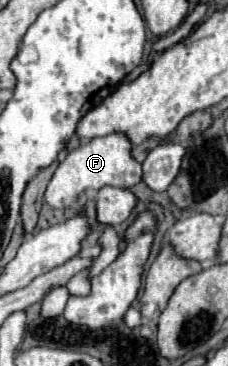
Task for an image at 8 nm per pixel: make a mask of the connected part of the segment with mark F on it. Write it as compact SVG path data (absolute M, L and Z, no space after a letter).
M109 134L93 138L85 144L79 144L73 152L67 154L67 158L59 164L55 170L47 192L45 202L51 208L65 210L73 206L81 192L85 190L101 190L103 186L119 186L119 188L131 188L141 182L141 164L131 158L131 142L123 134Z

